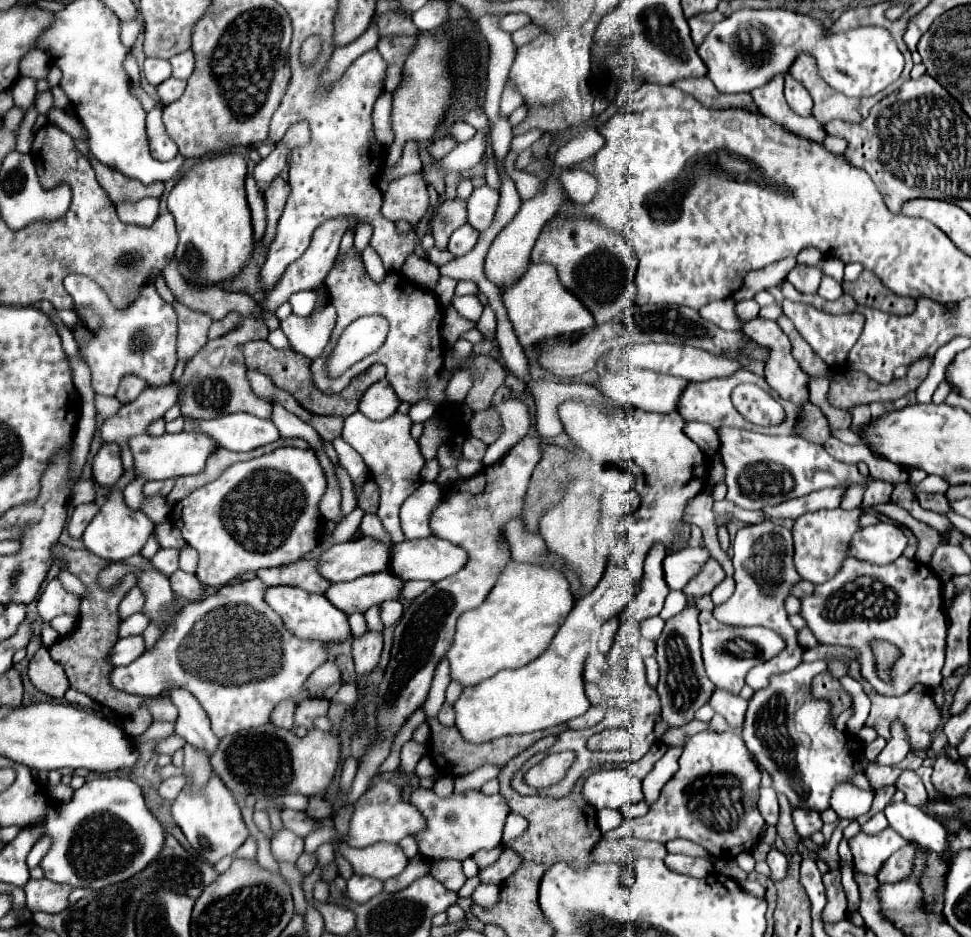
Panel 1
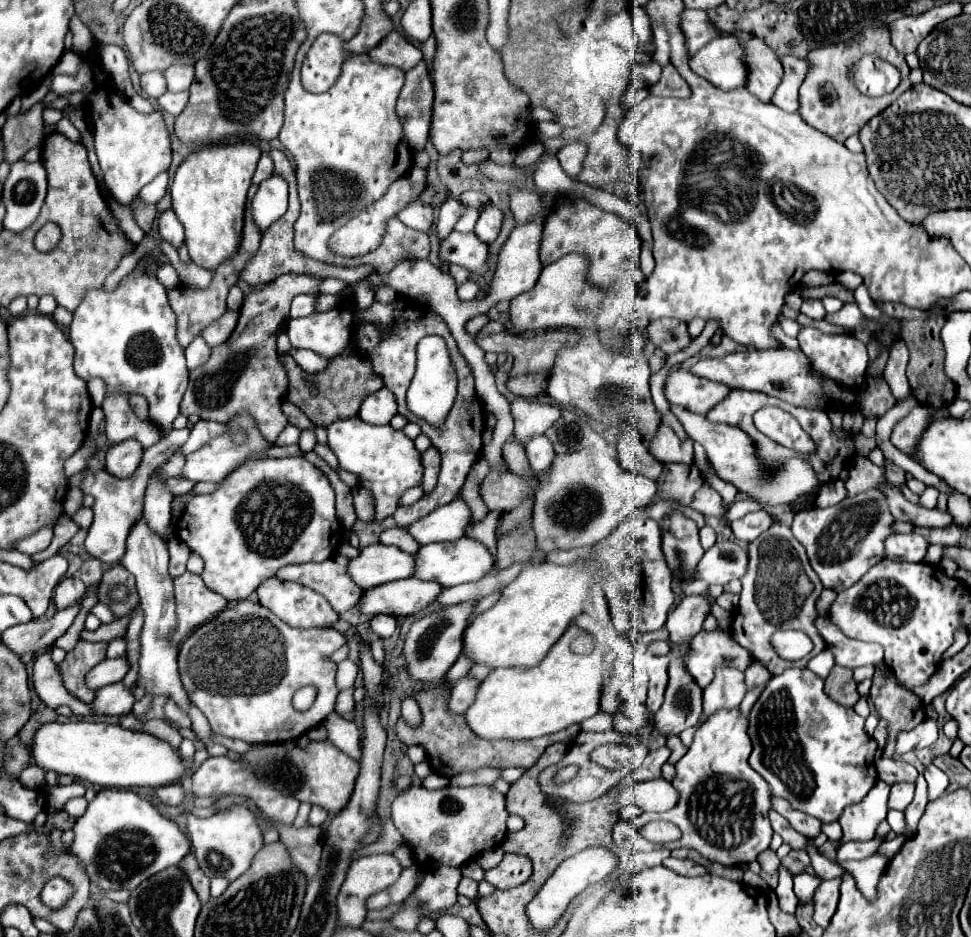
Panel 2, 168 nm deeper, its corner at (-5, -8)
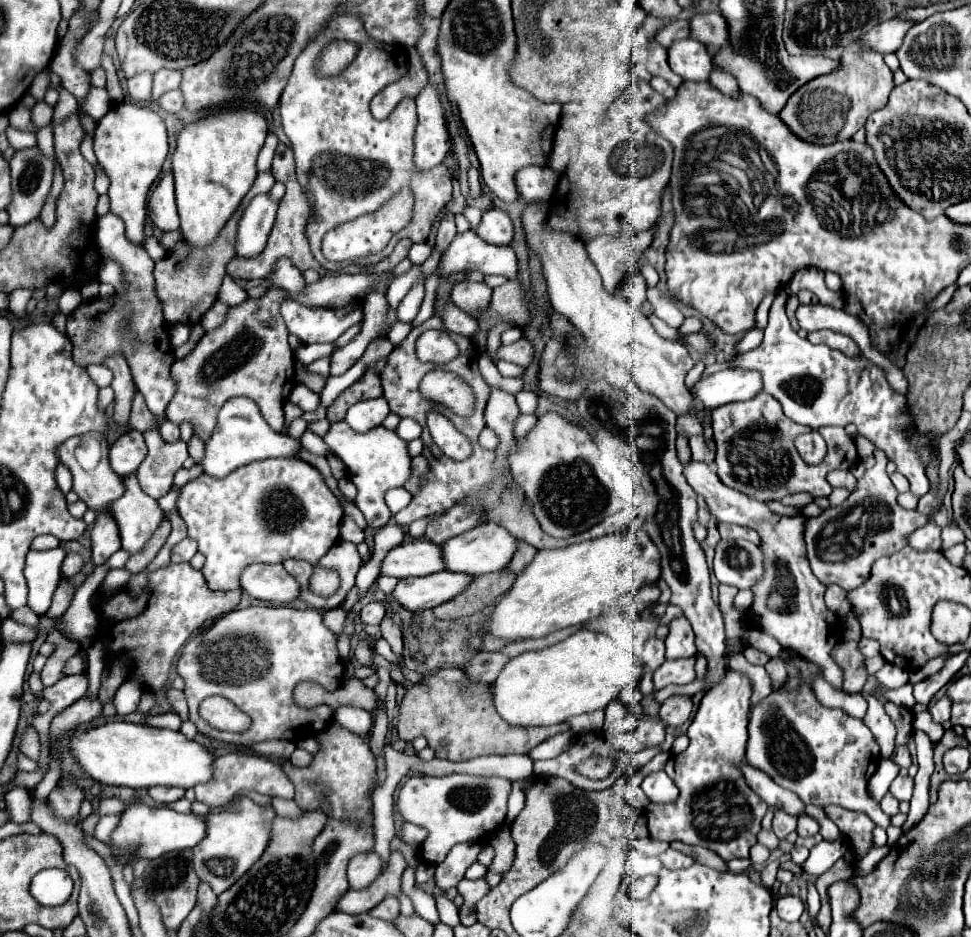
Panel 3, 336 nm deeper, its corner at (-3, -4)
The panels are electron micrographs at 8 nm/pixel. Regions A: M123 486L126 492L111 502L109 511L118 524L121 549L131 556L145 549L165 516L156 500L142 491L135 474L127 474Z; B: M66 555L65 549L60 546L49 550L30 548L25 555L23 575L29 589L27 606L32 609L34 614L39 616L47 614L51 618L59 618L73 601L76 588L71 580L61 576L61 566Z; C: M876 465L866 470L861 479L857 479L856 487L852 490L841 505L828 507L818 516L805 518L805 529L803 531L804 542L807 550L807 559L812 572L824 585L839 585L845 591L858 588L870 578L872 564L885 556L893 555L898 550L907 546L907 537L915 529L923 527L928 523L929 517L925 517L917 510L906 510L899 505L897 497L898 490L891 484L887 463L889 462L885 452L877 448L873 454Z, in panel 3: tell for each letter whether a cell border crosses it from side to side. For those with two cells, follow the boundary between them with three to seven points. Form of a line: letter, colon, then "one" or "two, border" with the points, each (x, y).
A: one
B: two, border (62, 577), (51, 596), (47, 613)
C: one

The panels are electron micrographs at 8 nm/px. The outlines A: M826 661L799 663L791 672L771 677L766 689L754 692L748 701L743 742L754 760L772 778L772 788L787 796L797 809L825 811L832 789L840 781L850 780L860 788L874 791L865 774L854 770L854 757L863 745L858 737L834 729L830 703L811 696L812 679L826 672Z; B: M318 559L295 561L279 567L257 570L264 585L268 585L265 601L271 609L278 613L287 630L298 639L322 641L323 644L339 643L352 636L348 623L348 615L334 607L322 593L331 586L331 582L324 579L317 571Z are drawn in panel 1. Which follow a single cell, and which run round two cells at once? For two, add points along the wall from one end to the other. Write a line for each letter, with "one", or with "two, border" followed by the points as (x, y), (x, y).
A: one
B: two, border (268, 587), (285, 584), (302, 588), (307, 592), (321, 594)

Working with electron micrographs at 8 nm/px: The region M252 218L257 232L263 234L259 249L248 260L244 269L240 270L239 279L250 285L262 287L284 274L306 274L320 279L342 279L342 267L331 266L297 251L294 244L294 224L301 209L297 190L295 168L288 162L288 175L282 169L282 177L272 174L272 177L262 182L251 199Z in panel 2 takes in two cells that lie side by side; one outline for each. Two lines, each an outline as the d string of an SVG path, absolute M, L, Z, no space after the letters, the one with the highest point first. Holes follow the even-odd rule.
M288 162L288 175L286 175L286 171L282 169L282 178L286 180L289 188L287 211L278 221L270 225L267 232L263 233L259 249L253 254L250 260L248 260L244 269L240 270L239 279L242 279L245 283L259 287L271 283L274 279L284 274L306 274L322 280L327 278L342 279L342 267L328 265L304 255L301 251L297 251L293 240L295 235L294 224L296 220L298 220L301 206L297 190L297 176L291 162Z
M278 174L262 182L251 199L252 218L257 232L267 232L270 225L284 216L289 204L289 188Z

